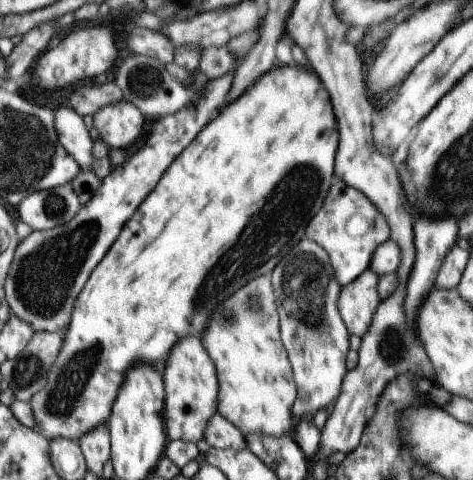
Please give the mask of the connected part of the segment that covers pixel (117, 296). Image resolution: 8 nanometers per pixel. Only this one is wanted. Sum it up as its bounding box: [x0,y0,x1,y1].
[28,63,338,442]

